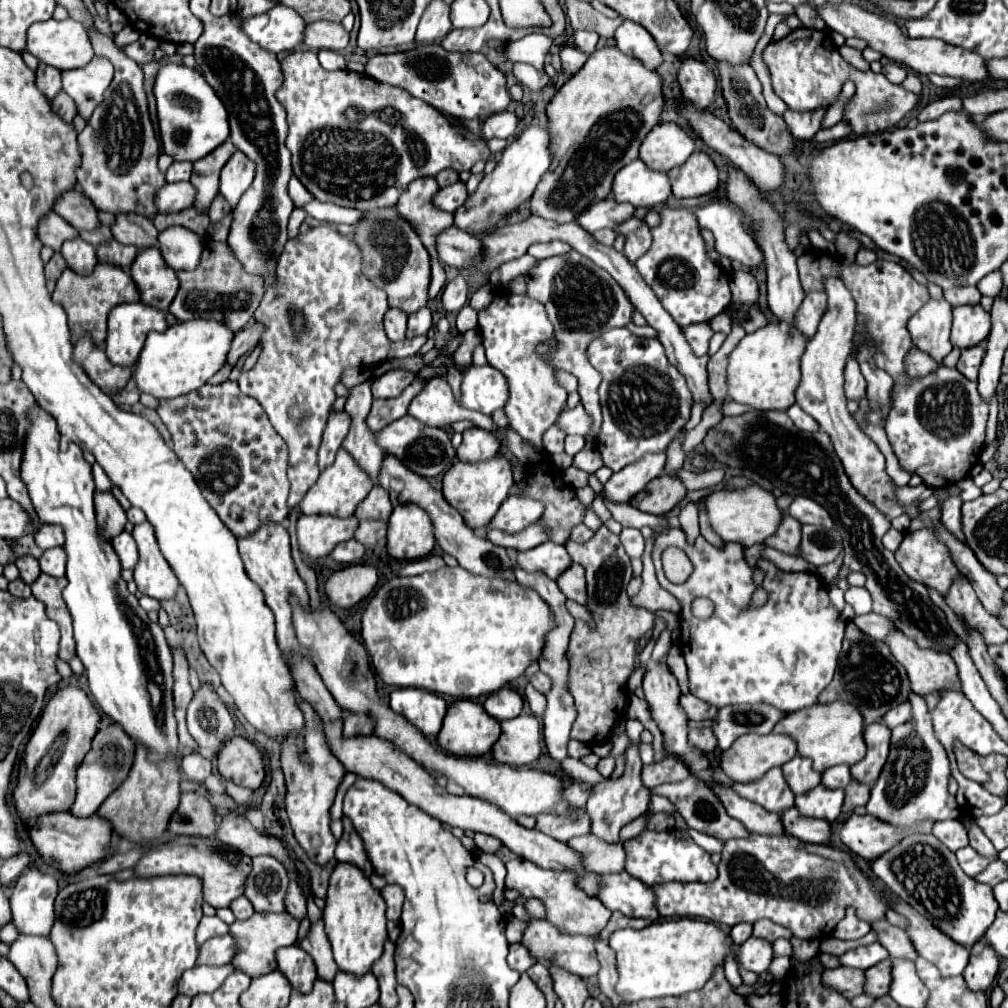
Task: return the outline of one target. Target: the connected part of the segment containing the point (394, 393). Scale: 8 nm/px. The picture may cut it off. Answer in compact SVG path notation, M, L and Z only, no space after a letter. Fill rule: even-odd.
M391 370L383 376L379 376L373 382L373 398L397 398L413 380L415 372L411 370Z

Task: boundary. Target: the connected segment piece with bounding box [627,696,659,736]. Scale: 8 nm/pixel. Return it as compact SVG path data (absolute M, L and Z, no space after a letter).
M631 696L631 698L629 698L627 718L637 718L651 734L655 734L655 736L659 734L659 728L657 728L655 720L653 720L653 716L651 716L651 712L649 712L647 702L641 700L641 698L637 698L637 696Z

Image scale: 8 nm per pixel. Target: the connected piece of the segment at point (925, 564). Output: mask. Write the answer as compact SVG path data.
M923 528L913 534L905 534L895 558L909 578L931 586L941 594L947 594L951 582L961 576L949 550L935 540L933 530Z

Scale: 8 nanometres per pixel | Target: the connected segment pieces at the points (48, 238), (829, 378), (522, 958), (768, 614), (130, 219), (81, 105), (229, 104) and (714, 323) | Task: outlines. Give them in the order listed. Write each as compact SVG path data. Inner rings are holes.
M47 212L41 218L41 224L39 224L39 240L41 240L43 246L49 246L53 250L59 250L65 240L75 238L75 236L77 236L77 230L69 222L65 222L59 214Z
M827 278L827 314L823 316L817 334L807 342L807 348L801 356L801 382L795 392L797 404L817 420L817 424L829 434L837 456L843 462L843 468L851 484L873 502L889 520L903 514L903 508L893 500L893 484L885 472L885 456L879 452L877 444L861 432L857 422L847 412L847 398L843 394L843 370L851 354L851 338L855 328L855 302L851 292L839 278Z
M519 944L509 946L507 962L509 962L509 968L513 968L517 972L525 972L527 968L531 968L535 964L535 960L529 956L529 952L523 950L523 946L519 946Z
M671 528L657 536L653 562L659 584L683 604L679 616L679 646L689 668L691 694L715 708L763 702L783 710L783 714L817 702L817 696L835 674L845 630L845 622L839 618L817 574L781 572L773 562L761 558L757 568L765 574L761 586L769 594L769 600L753 608L753 568L743 558L743 546L735 542L727 542L723 550L717 550L705 538L697 538L695 544L689 546L685 542L685 532L681 528ZM669 546L681 548L693 564L693 574L685 584L673 584L665 578L661 554ZM699 596L715 604L715 612L707 620L691 616L691 602Z
M135 212L115 214L115 222L111 224L111 232L117 242L133 244L139 250L145 246L157 246L157 236L159 236L153 222L147 216L135 214Z
M95 56L87 66L77 70L65 70L63 92L67 92L77 104L77 114L89 122L93 110L103 100L103 94L113 78L113 66L107 58Z
M235 14L221 18L213 16L203 22L203 36L193 46L195 60L201 66L203 76L229 112L231 142L257 166L253 184L233 210L227 242L243 270L253 276L261 276L267 288L271 286L271 278L275 278L275 262L287 242L287 218L293 210L293 202L287 194L287 182L291 178L291 152L285 146L287 122L283 106L275 98L275 90L281 86L283 74L273 52L263 50L243 36L239 20L241 18Z
M723 312L723 314L719 314L719 316L715 316L711 322L711 328L715 330L715 332L725 332L725 334L729 334L729 330L731 330L731 320L729 320L729 316Z

